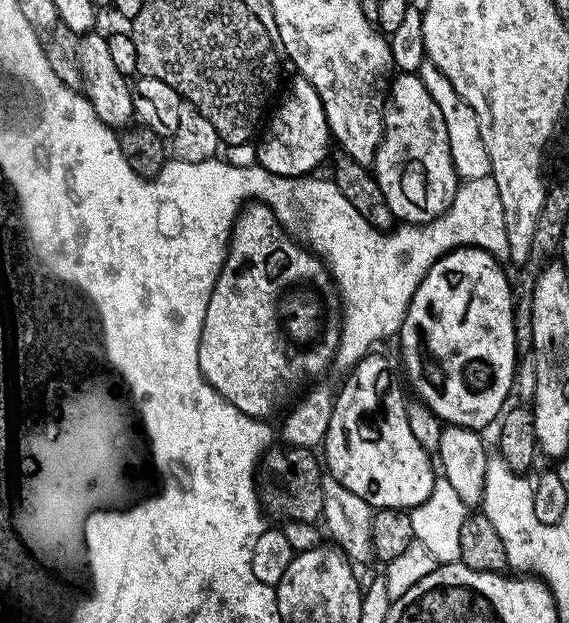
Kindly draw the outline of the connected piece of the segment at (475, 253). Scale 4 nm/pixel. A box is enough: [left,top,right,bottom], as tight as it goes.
[398,246,518,432]

